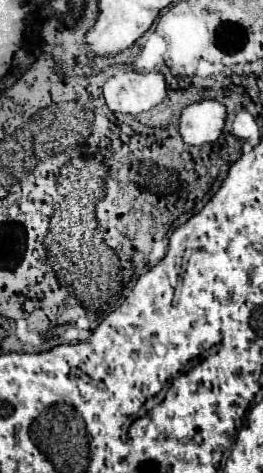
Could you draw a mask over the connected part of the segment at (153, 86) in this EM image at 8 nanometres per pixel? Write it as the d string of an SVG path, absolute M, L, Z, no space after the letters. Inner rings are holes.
M118 72L104 84L104 100L112 112L140 114L161 103L168 92L160 72Z

